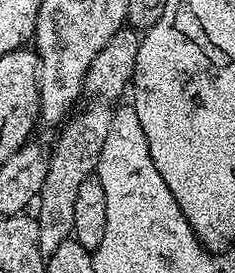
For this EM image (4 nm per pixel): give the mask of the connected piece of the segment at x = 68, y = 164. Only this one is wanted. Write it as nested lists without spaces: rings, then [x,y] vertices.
[[[90,102],[87,108],[79,107],[58,130],[54,140],[54,149],[49,149],[48,174],[44,178],[44,186],[36,201],[36,219],[40,230],[40,250],[43,257],[51,256],[60,246],[60,242],[71,239],[74,235],[72,226],[72,209],[76,206],[76,194],[80,190],[80,182],[84,178],[95,175],[100,150],[104,150],[104,142],[108,138],[110,123],[114,117],[114,108],[106,102]]]

